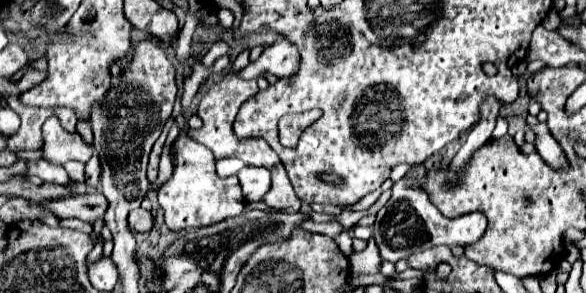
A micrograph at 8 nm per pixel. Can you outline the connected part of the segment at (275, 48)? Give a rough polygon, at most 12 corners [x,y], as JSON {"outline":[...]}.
{"outline":[[276,41],[256,61],[260,71],[292,77],[300,69],[298,45]]}

